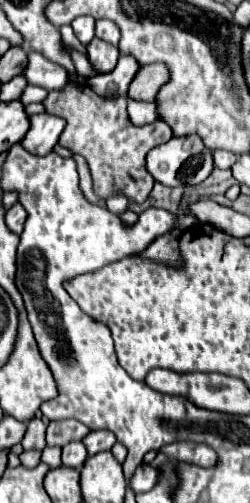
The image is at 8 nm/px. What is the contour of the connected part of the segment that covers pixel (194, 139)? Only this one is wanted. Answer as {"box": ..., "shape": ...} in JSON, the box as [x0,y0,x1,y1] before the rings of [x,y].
{"box":[146,134,214,186],"shape":[[[190,134],[190,136],[176,136],[168,140],[166,144],[156,146],[148,158],[146,158],[146,168],[154,176],[156,182],[164,186],[196,186],[202,180],[206,180],[214,168],[212,162],[212,150],[208,150],[202,142],[200,136]]]}

